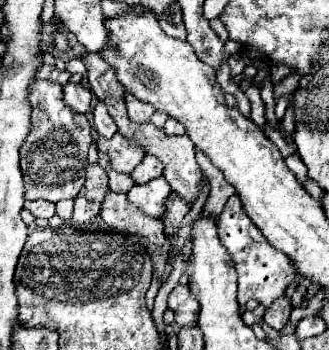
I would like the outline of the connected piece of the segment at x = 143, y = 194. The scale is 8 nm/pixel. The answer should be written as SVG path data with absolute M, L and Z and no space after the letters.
M157 177L145 185L131 187L127 197L133 205L143 209L147 215L161 217L165 211L165 201L167 201L169 193L171 193L171 187L165 181L165 177Z

